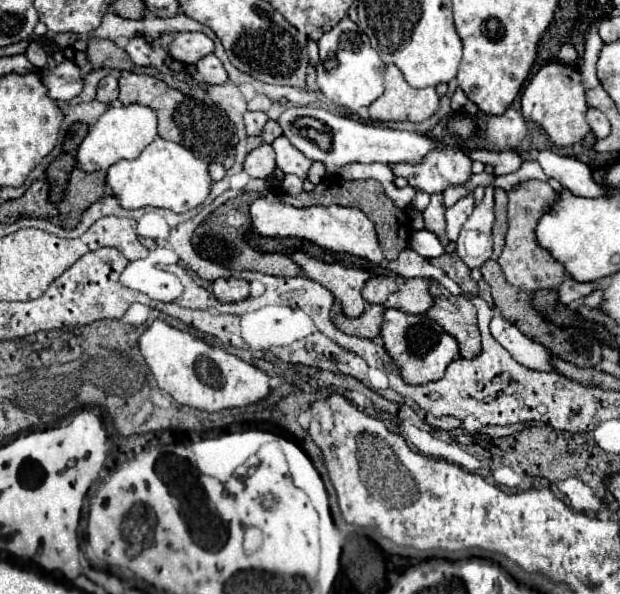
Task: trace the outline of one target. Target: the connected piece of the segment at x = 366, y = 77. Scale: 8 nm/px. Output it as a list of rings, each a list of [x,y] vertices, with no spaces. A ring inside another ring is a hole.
[[[344,17],[338,25],[334,25],[330,31],[326,31],[320,41],[320,61],[316,65],[316,83],[326,99],[330,99],[334,105],[340,105],[350,111],[358,111],[362,107],[368,107],[372,101],[376,101],[384,93],[384,63],[370,47],[370,41],[364,33],[358,31],[358,25],[350,21],[350,17]]]

